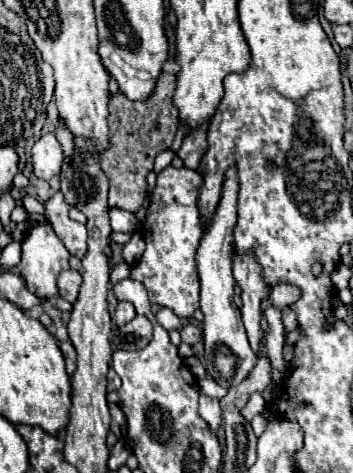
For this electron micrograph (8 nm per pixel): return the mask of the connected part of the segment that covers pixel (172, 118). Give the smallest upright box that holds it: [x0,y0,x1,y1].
[100,72,178,212]

